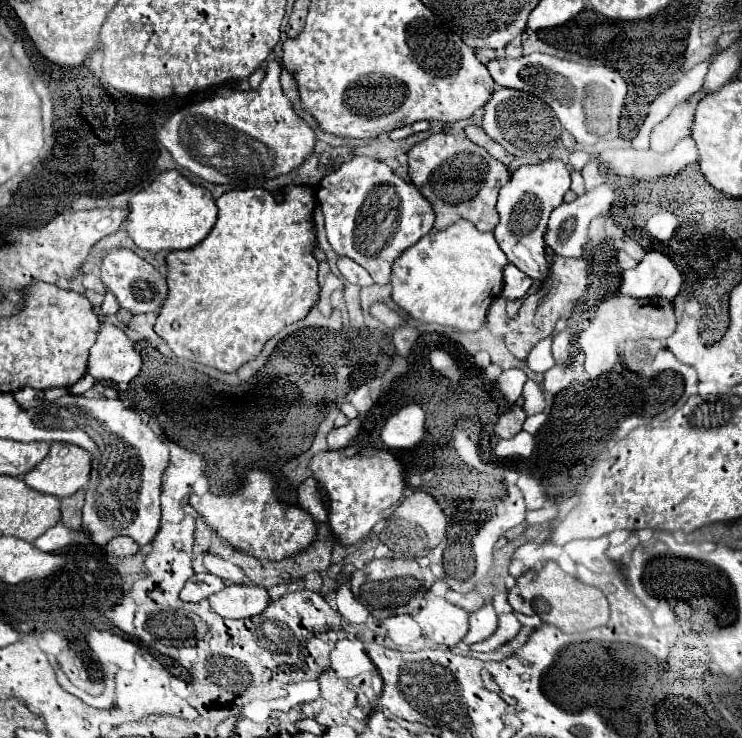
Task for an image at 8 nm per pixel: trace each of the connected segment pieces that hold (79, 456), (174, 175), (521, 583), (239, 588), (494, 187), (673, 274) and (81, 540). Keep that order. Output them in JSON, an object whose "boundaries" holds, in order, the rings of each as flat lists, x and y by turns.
{"boundaries":[[[56,442,50,444,48,456,24,476,24,482,38,492,66,498,88,484,90,468,86,450,74,444]],[[168,170,160,174,146,190,140,190,130,198,124,228,140,250,156,254,160,250,186,250,196,246,204,240,204,236,208,236,216,224,216,216,218,208,210,190,192,184,176,170]],[[548,562,542,572,526,572,524,576,516,578,516,586,508,592,508,600,514,612,534,616,538,614,544,622,558,626,564,632,584,632,608,622,608,600,606,596,592,586,582,584,574,576,566,574,556,562]],[[230,584,206,600,222,618,252,618,268,606,268,592,254,584]],[[432,134,408,152,408,166,412,182,420,186,422,194,436,208,436,228,448,228,456,220,466,218,482,232,494,230,498,222,498,192,510,180,510,172,502,162,494,160,484,148,476,146,464,136]],[[650,250,644,260,622,274,620,292,632,298,674,300,682,286,682,276,674,262,662,252]],[[56,524,54,528,50,528,46,534,42,534,34,546,40,552,56,552,56,550,64,550,72,544,88,544,88,536,84,532,76,532,66,528,64,524]]]}

